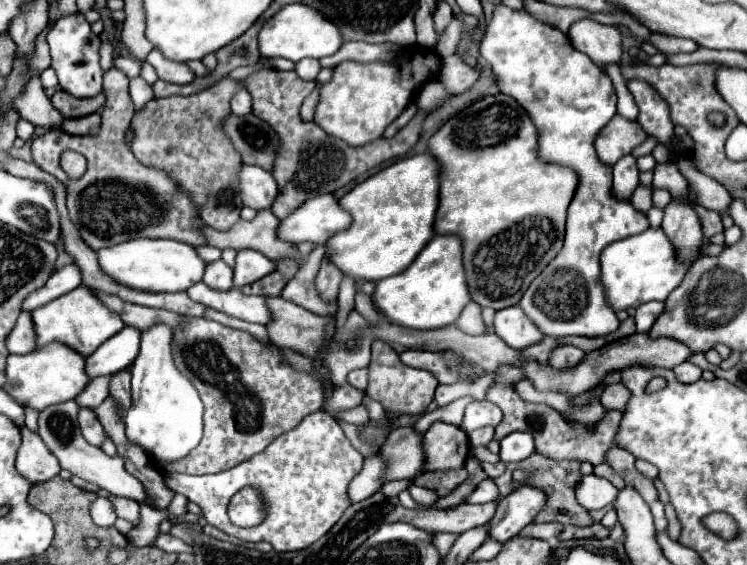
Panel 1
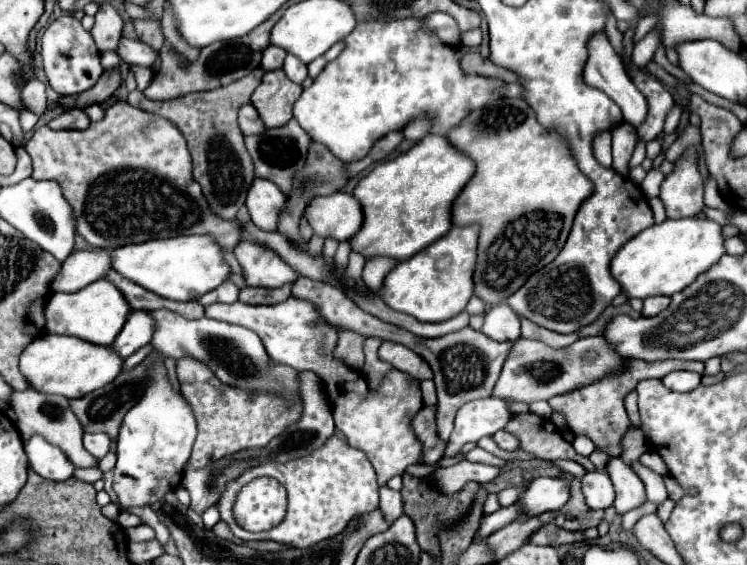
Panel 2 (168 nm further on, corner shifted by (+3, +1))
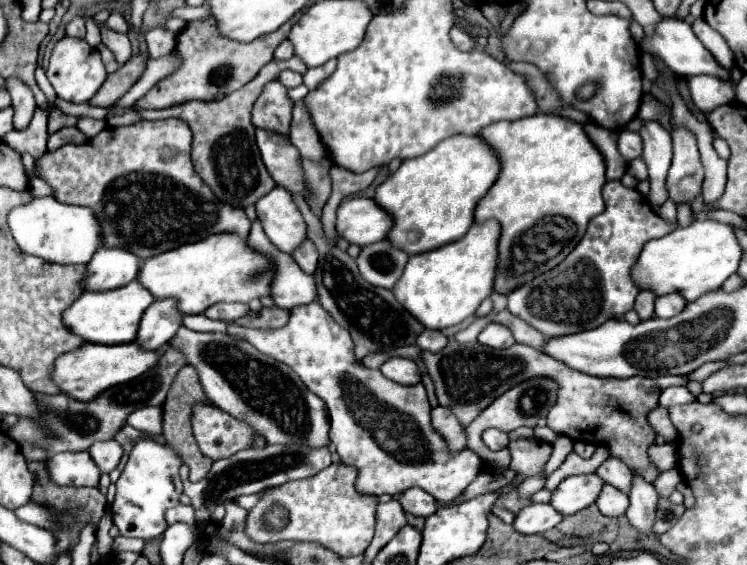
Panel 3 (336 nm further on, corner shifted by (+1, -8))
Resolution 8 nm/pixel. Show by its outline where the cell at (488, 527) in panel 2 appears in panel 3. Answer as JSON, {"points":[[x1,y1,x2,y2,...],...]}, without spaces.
{"points":[[528,504,514,520,514,528,520,534,544,534,564,520,552,504]]}

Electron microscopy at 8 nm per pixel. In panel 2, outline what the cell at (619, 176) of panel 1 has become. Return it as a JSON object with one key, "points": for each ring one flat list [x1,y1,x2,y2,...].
{"points":[[620,123,618,127,612,129,612,157,614,157,612,169,622,177,628,177,628,161,632,157,636,141,638,135,634,127,630,127,628,123]]}

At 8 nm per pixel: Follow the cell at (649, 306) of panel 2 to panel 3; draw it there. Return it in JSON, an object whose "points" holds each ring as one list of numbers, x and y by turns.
{"points":[[666,294,666,296,658,296,656,298,656,316,658,318,672,318,676,314,680,314,686,308,688,300,680,294]]}

